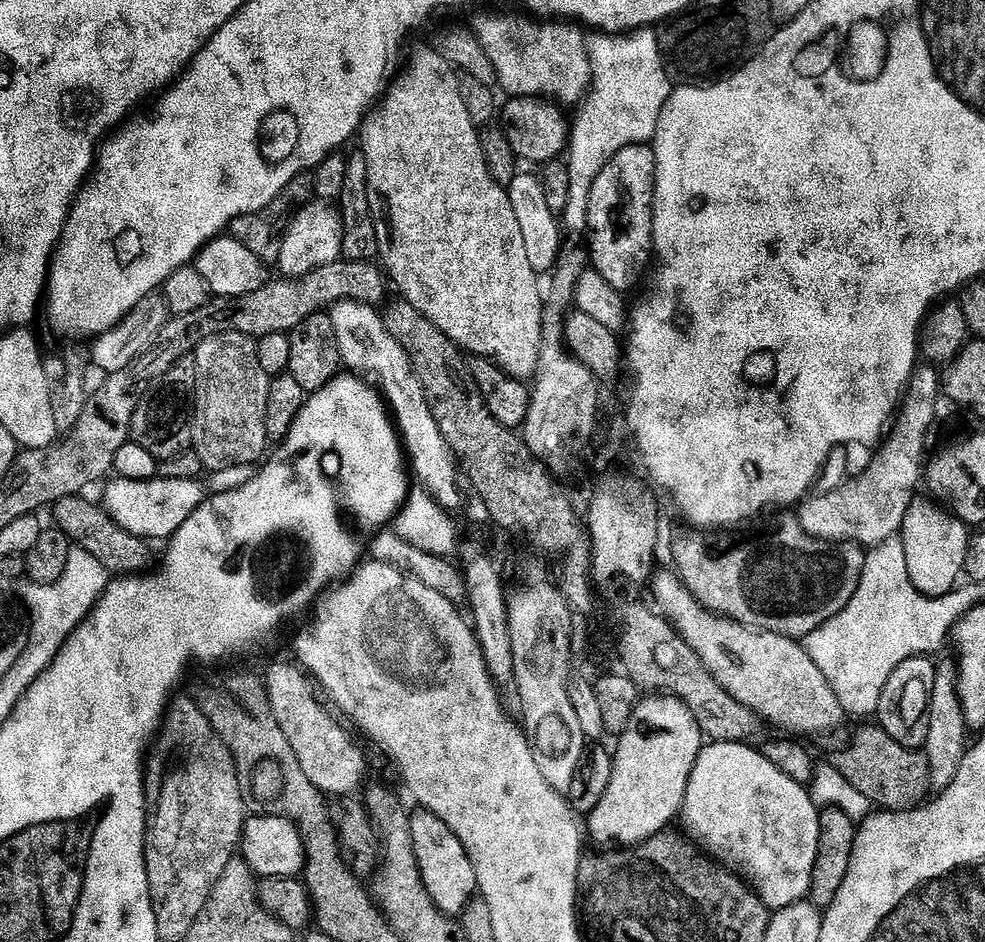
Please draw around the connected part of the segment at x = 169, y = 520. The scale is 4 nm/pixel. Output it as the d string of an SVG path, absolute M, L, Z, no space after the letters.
M172 476L169 480L163 480L163 478L157 478L155 480L121 480L119 478L112 478L104 486L105 509L103 508L103 511L109 520L122 529L122 531L129 532L132 536L143 538L153 536L156 540L162 539L163 536L164 539L170 538L181 525L193 519L192 514L194 510L200 509L206 499L203 486L199 479L183 480L180 476Z

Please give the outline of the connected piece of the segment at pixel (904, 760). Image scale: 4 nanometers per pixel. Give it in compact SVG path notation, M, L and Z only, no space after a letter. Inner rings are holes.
M864 728L852 740L838 761L838 769L846 785L860 796L865 796L875 807L889 812L906 812L925 803L924 795L930 792L928 764L919 751L911 752L908 746L890 739L883 728Z

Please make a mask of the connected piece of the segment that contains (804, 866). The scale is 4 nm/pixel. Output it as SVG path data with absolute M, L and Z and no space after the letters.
M712 742L701 747L684 790L682 820L684 816L687 835L713 861L739 876L759 896L765 909L779 910L801 903L810 892L810 873L814 863L814 803L805 785L782 774L766 760L763 751L756 749L755 752L747 747L750 746L744 742Z

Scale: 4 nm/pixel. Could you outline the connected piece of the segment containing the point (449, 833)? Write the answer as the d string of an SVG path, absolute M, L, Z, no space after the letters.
M416 810L416 813L413 811L409 815L408 826L416 868L420 871L430 898L442 912L447 912L453 918L459 917L469 900L478 892L475 872L462 842L454 834L454 830L450 830L450 826L446 826L446 822L438 818L438 814L427 810Z

